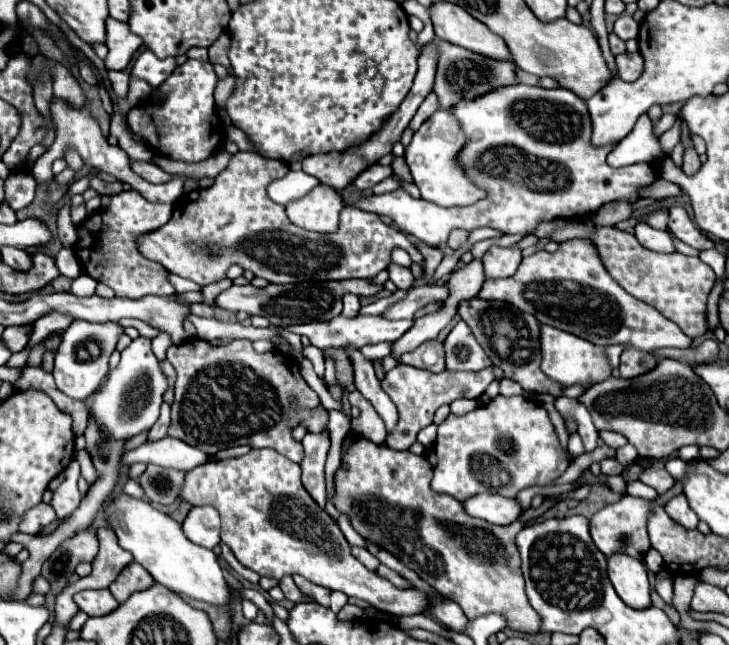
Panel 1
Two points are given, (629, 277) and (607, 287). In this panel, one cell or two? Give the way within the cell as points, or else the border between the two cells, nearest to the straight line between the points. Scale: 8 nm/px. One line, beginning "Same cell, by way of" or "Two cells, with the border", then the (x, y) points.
Two cells, with the border (595, 250), (597, 250), (605, 270), (609, 271), (611, 278), (614, 278), (615, 282), (622, 286), (625, 292), (655, 308)

